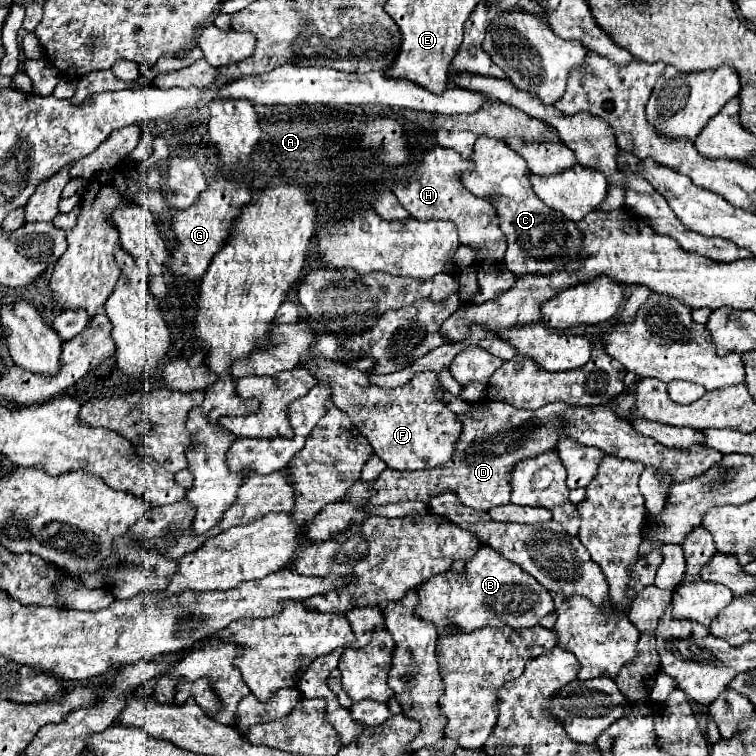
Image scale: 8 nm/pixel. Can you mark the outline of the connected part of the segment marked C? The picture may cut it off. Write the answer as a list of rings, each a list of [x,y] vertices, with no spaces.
[[[480,137],[478,145],[474,145],[472,161],[474,171],[462,173],[462,183],[466,183],[470,193],[494,205],[500,217],[500,229],[508,239],[504,265],[516,277],[552,273],[580,259],[578,253],[584,241],[582,231],[574,221],[564,219],[564,215],[554,209],[548,209],[548,205],[536,197],[530,183],[530,169],[514,149],[510,149],[504,141]]]

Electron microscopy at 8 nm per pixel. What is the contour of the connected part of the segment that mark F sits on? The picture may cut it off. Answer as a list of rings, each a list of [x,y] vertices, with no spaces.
[[[316,357],[306,365],[316,377],[318,381],[328,381],[328,385],[332,387],[332,401],[338,409],[342,409],[354,423],[354,427],[370,441],[374,453],[390,467],[390,469],[400,469],[400,471],[416,471],[416,469],[434,469],[440,467],[448,461],[454,459],[454,451],[456,451],[456,443],[462,435],[462,421],[458,419],[458,415],[448,407],[448,403],[444,403],[438,395],[446,393],[440,385],[440,379],[436,373],[426,371],[426,373],[416,373],[406,385],[396,387],[396,389],[382,389],[374,383],[370,383],[368,375],[348,367],[346,363],[338,363],[332,359],[324,359],[324,357]]]

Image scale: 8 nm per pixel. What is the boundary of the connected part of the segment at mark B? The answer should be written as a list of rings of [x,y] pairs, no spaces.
[[[482,545],[466,563],[464,575],[454,575],[448,571],[434,575],[430,581],[420,585],[418,595],[418,617],[432,621],[438,627],[438,633],[442,633],[448,625],[462,631],[474,631],[488,625],[510,625],[514,629],[534,627],[544,615],[554,611],[552,595],[530,573],[524,573],[524,569],[516,563],[504,561],[504,557],[488,545]]]

